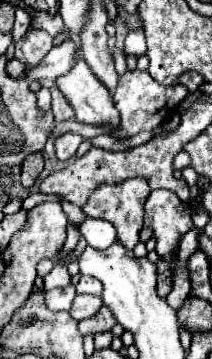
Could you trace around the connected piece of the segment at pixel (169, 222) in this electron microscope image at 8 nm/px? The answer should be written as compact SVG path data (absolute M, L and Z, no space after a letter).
M168 189L152 191L146 201L144 225L154 231L154 237L158 241L156 253L170 261L172 267L176 265L176 257L172 253L178 247L180 235L194 227L190 215L192 209L188 209L188 205Z

